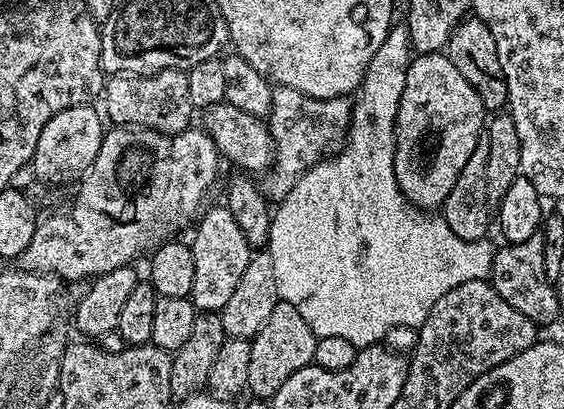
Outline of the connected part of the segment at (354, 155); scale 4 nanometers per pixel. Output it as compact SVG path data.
M392 26L385 41L381 41L381 49L377 49L377 53L373 53L373 61L369 61L369 69L363 78L363 85L357 92L359 100L356 98L353 103L351 129L347 132L343 146L334 155L322 159L317 165L310 167L301 178L296 179L291 192L284 199L278 200L271 216L271 228L265 250L273 257L273 274L277 277L277 293L280 300L293 305L293 309L297 309L297 313L301 313L301 317L305 317L305 325L309 325L309 329L313 329L313 333L319 339L341 337L351 342L356 349L376 346L382 340L379 338L386 331L393 330L394 327L419 328L425 321L425 317L429 317L433 305L437 305L439 298L445 293L449 293L449 289L457 289L457 285L461 285L465 281L487 279L491 274L493 257L497 250L496 244L491 244L490 238L461 241L461 237L457 237L457 233L453 233L453 229L449 229L442 214L428 213L412 206L399 191L395 172L395 122L401 93L405 93L405 73L409 69L412 58L411 41L407 38L406 26Z

